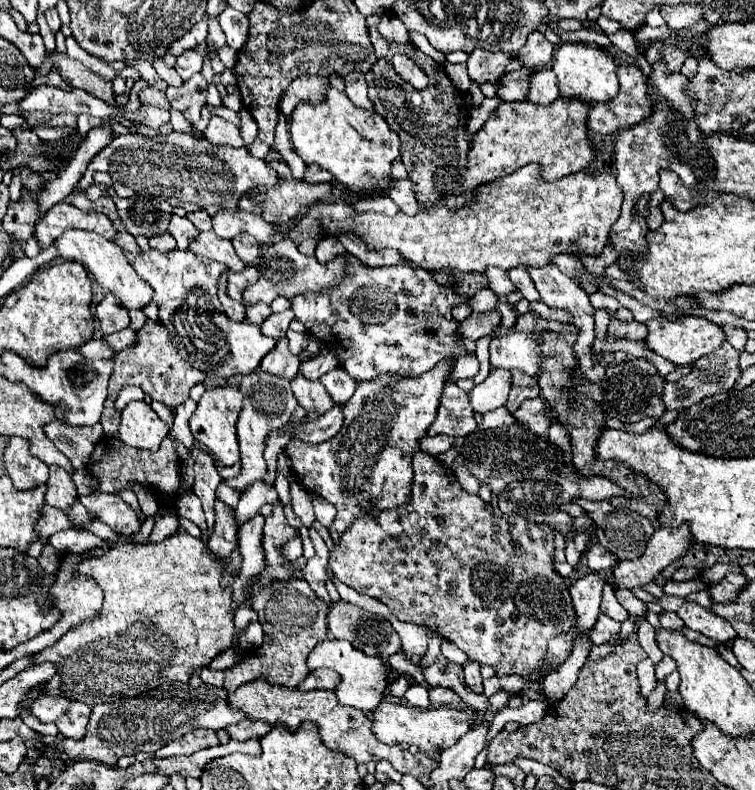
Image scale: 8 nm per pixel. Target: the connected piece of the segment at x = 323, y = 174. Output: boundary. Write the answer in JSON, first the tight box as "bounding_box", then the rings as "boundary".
{"bounding_box":[304,165,334,185],"boundary":[[[310,165],[310,167],[306,169],[306,175],[304,175],[304,181],[306,181],[306,183],[310,183],[310,185],[326,183],[326,181],[332,181],[332,179],[334,179],[334,177],[332,177],[328,171],[320,169],[318,165]]]}

